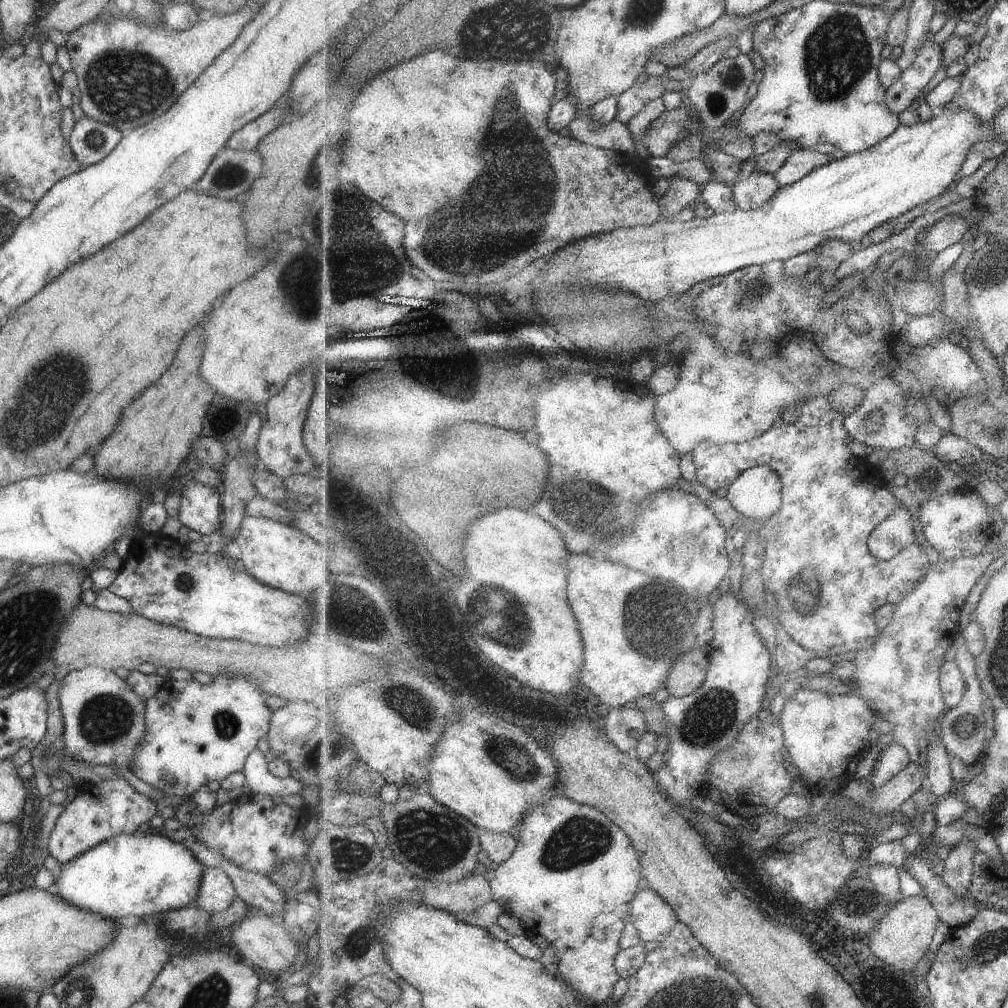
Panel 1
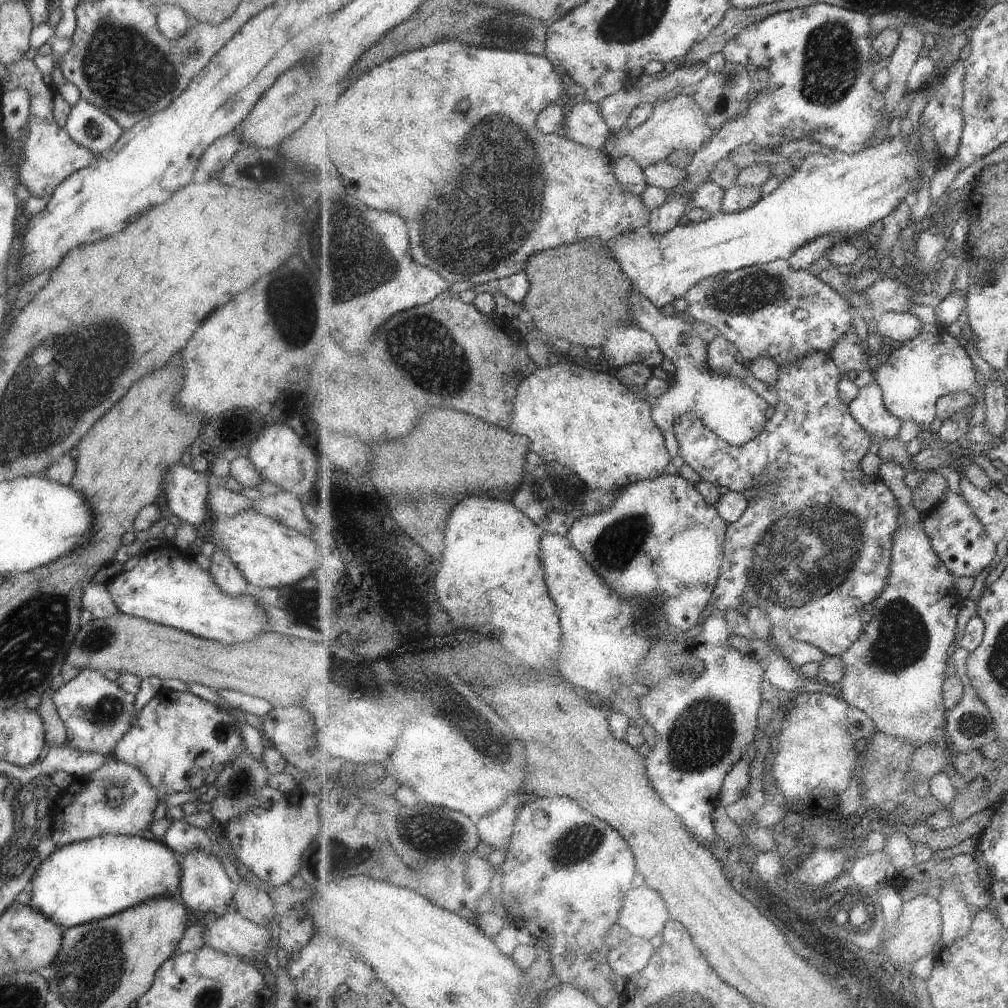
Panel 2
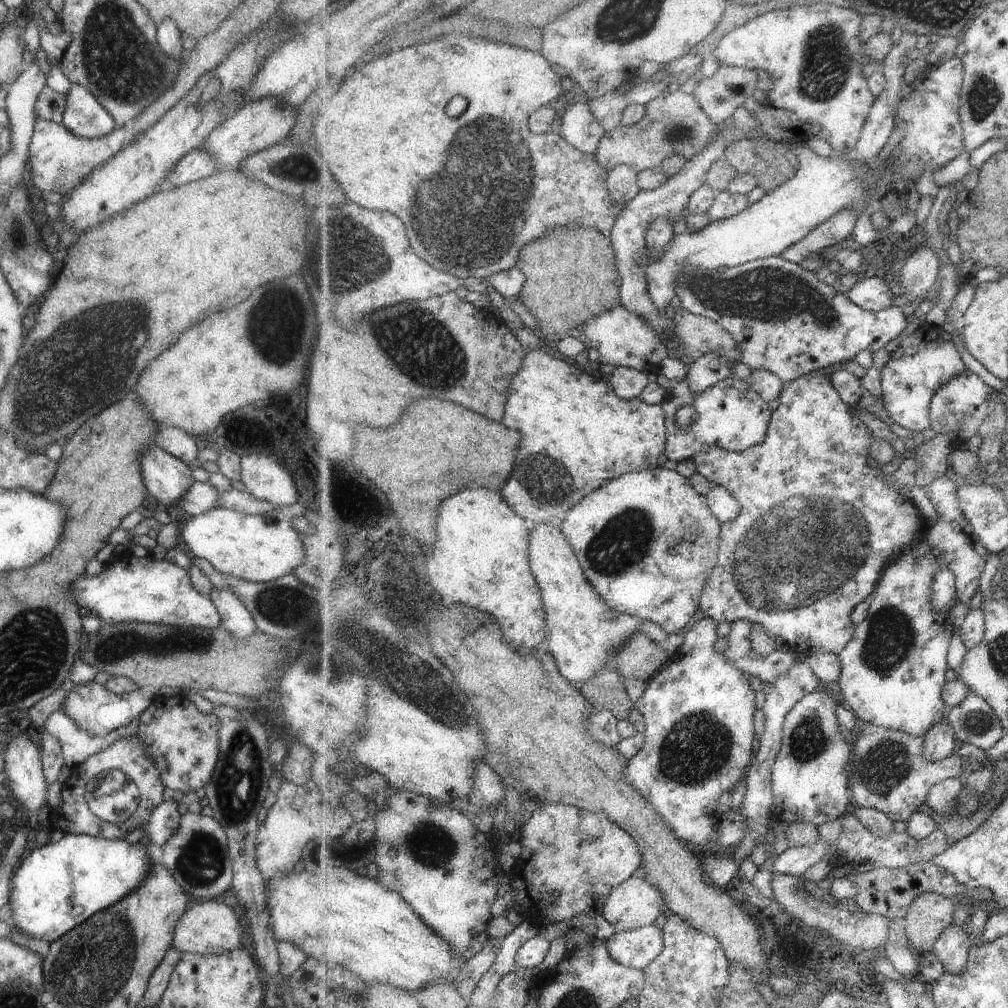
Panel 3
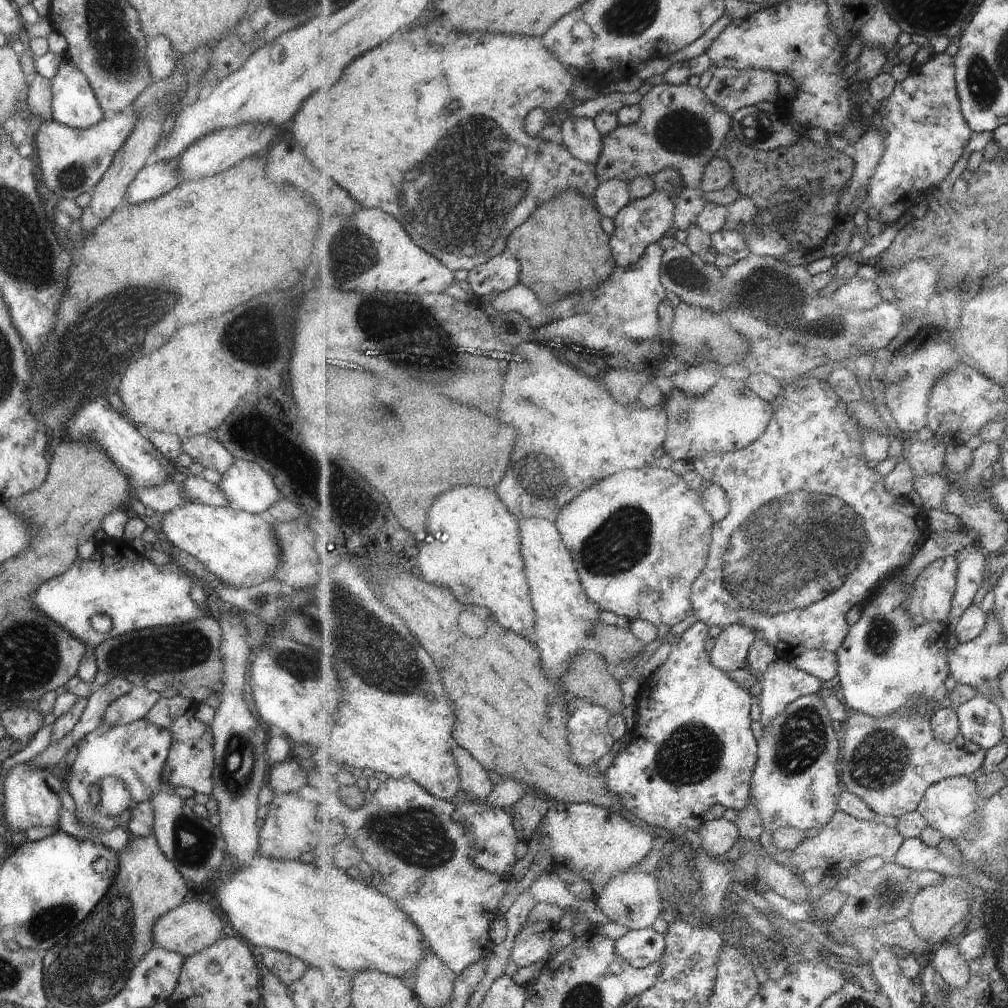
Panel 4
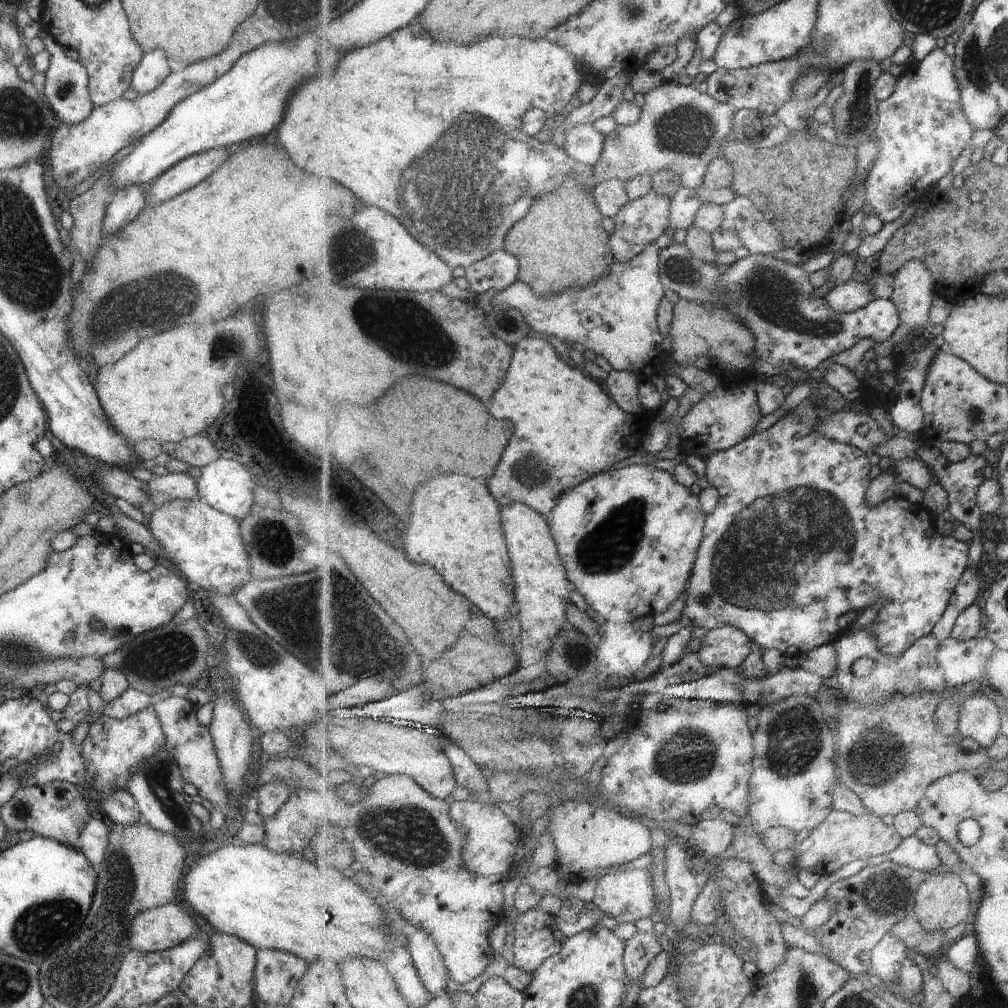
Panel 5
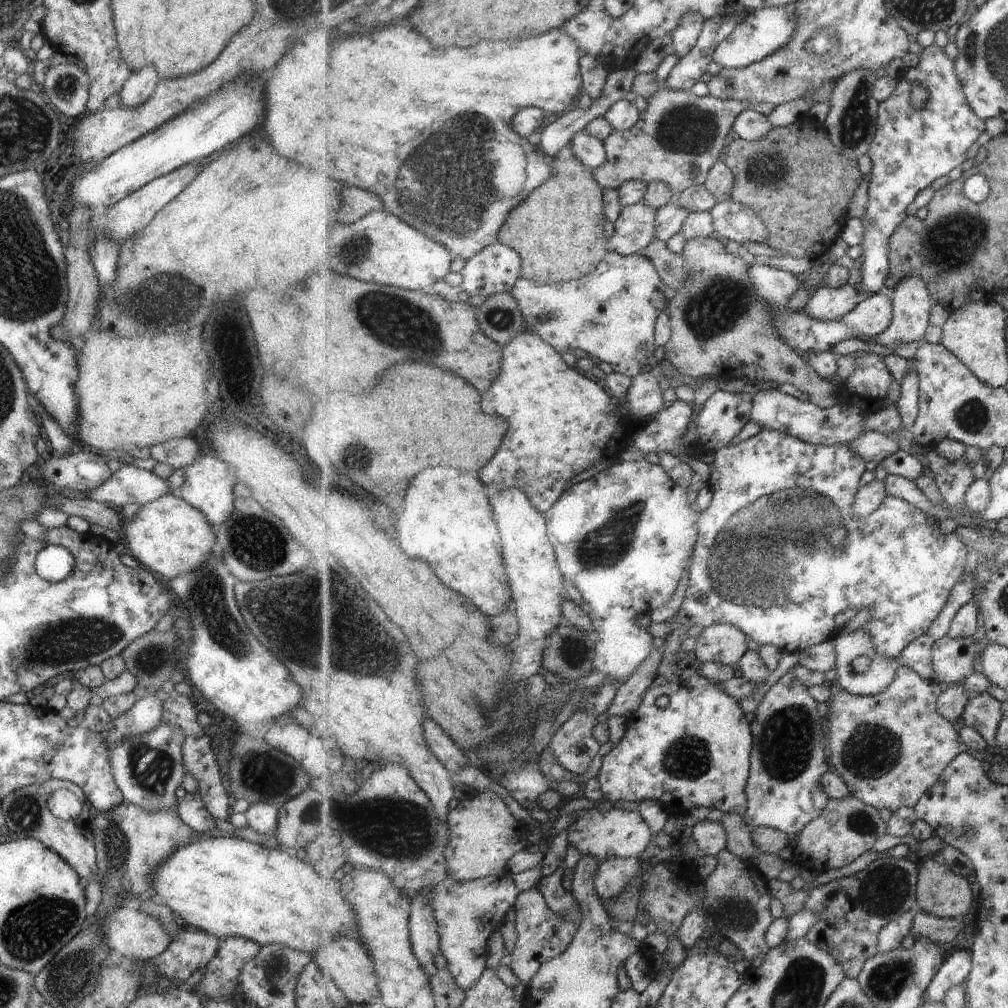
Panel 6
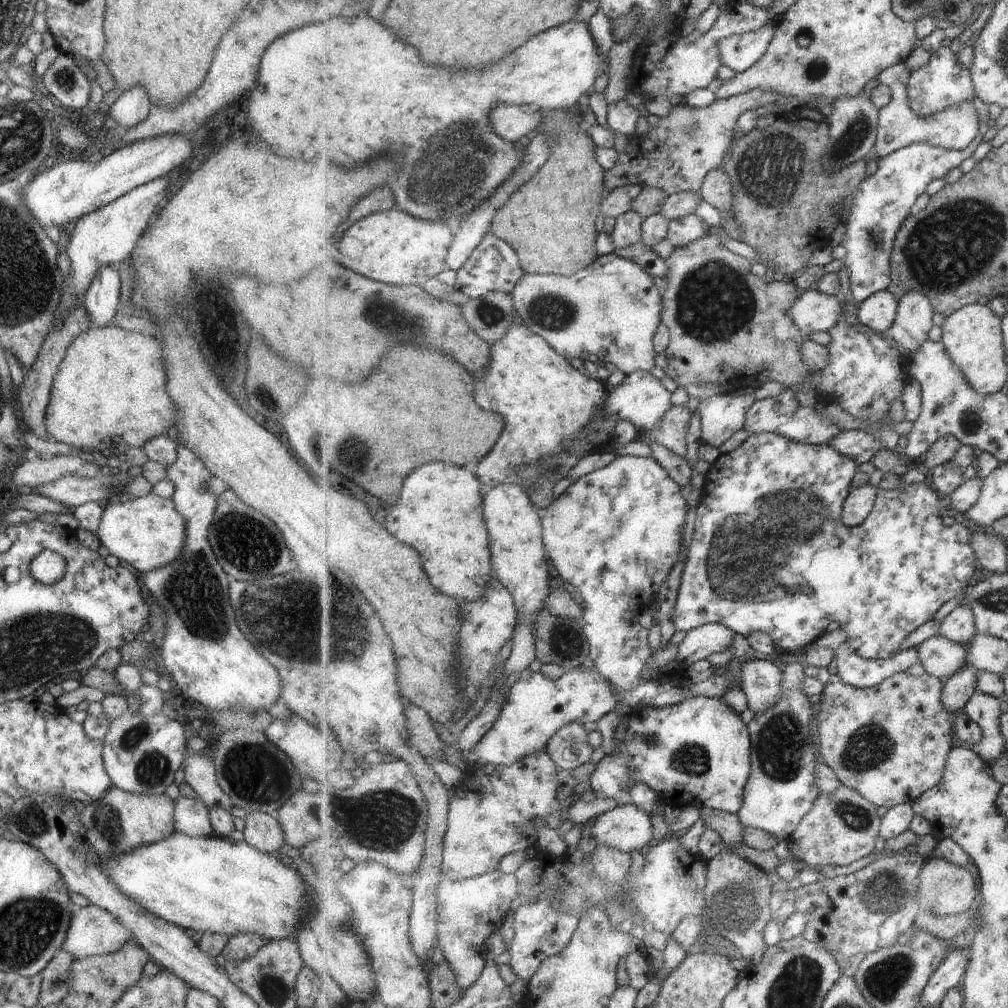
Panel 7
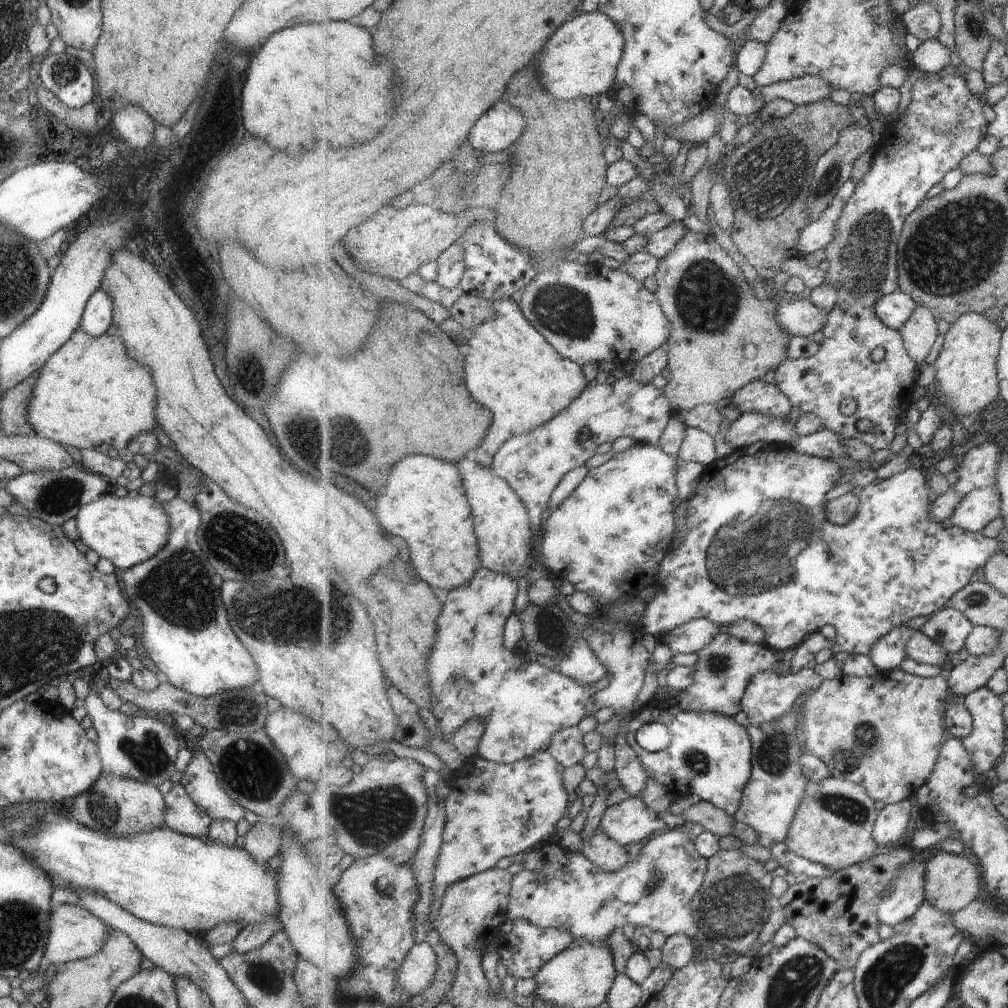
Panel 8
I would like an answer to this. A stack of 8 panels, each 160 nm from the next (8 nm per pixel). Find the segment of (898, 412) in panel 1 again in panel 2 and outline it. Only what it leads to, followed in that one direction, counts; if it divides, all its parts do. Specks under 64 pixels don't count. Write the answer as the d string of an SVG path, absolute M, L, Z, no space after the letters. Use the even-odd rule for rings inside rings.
M876 380L863 388L859 387L859 396L847 406L873 441L882 443L889 438L897 441L901 432L901 420L887 410L883 402L883 389Z

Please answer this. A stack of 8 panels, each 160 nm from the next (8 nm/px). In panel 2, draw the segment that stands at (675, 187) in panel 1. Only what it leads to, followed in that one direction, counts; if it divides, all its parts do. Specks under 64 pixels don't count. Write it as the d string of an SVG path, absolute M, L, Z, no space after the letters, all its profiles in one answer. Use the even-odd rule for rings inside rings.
M677 191L661 208L651 211L650 222L646 228L651 234L663 234L679 224L679 218L690 208L691 197L687 198Z

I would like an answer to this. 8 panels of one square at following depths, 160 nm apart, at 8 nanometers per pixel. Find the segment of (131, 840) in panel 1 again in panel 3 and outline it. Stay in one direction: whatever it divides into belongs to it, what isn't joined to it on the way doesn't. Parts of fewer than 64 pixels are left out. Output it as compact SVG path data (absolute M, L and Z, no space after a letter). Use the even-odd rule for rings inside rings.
M75 833L56 834L51 841L19 860L13 877L10 878L8 902L12 910L8 923L30 937L45 939L48 943L54 941L71 930L75 924L87 920L91 914L126 897L146 880L151 859L145 847L145 840L127 843L125 839L102 839Z

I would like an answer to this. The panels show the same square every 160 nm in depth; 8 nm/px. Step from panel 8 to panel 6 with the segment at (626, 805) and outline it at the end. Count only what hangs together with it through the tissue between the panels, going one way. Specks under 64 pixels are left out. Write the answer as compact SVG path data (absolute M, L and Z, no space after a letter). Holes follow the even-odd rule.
M595 808L576 811L577 820L571 824L568 831L569 844L580 849L582 854L594 855L599 863L613 857L639 857L651 844L653 836L644 818L635 811L611 809L599 812Z

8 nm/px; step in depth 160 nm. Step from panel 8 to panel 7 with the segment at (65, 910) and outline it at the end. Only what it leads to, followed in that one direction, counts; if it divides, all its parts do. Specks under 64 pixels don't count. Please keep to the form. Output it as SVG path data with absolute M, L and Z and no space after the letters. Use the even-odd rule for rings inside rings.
M98 906L79 907L71 916L59 949L72 954L74 959L115 952L134 938L115 915Z

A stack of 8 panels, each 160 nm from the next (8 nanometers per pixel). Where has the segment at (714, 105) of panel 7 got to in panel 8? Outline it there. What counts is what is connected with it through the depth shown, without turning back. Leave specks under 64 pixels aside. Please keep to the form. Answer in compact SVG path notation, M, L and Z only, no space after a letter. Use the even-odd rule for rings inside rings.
M810 75L779 82L767 88L757 87L753 93L760 96L760 106L767 106L775 100L785 100L798 109L801 105L815 104L827 99L833 90L835 88L831 88L831 84L825 82L821 76Z

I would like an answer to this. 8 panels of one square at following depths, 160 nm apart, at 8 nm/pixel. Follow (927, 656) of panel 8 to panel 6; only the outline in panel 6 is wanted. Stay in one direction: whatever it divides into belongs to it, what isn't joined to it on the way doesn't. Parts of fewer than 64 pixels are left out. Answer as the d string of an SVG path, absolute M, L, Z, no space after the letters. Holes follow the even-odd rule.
M947 635L936 640L932 650L936 680L943 686L965 684L975 672L975 658L984 650L980 636L956 639Z

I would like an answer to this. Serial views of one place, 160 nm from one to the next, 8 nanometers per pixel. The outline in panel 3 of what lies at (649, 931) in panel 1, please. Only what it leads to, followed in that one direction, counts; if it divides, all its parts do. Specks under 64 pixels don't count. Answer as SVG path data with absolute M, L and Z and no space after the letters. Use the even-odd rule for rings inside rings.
M631 877L611 891L603 917L618 933L651 926L661 914L667 914L662 892L646 878Z

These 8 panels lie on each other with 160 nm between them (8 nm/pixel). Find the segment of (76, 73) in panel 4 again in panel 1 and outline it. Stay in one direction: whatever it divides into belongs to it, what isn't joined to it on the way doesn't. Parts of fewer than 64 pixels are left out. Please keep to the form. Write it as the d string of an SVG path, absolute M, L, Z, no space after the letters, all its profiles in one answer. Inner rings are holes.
M83 116L74 122L67 142L76 161L86 167L105 158L124 134Z

